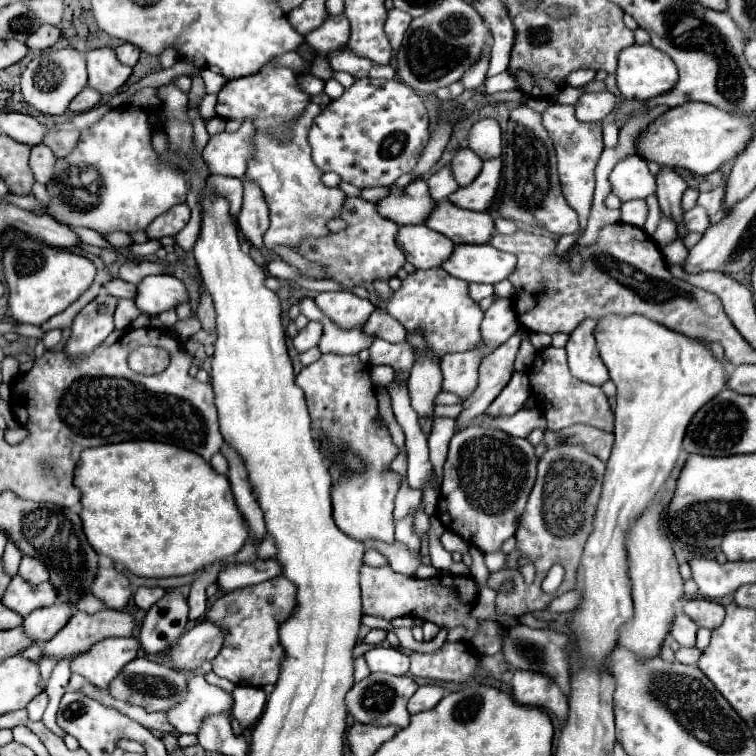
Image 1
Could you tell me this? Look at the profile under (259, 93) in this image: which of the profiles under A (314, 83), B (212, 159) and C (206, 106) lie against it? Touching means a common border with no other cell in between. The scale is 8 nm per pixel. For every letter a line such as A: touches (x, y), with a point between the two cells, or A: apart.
A: touches (301, 89)
B: touches (252, 122)
C: touches (215, 104)

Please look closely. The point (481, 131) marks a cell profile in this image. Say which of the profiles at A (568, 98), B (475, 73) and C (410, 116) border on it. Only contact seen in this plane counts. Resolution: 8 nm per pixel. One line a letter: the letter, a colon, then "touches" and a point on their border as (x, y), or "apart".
A: apart
B: apart
C: apart

